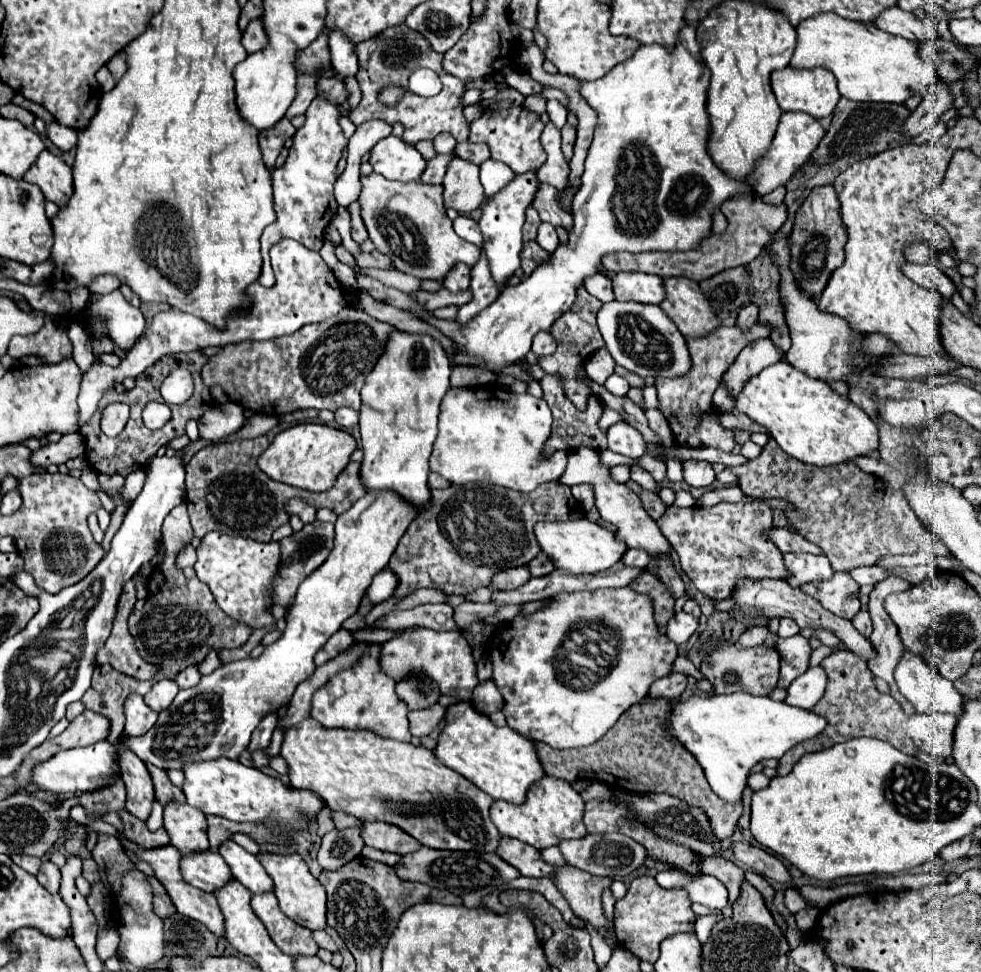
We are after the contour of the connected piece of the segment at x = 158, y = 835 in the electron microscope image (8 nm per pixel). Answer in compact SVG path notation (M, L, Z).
M123 810L123 812L119 812L121 814L121 820L123 820L123 824L125 824L125 830L123 830L123 834L125 834L125 838L127 840L131 840L133 844L137 844L137 846L141 846L141 848L147 848L147 850L151 850L151 848L161 848L161 846L167 846L169 844L169 836L167 836L167 832L165 832L165 828L161 828L161 830L157 830L157 832L149 832L147 830L147 824L141 820L135 820L135 816L131 816L127 810Z

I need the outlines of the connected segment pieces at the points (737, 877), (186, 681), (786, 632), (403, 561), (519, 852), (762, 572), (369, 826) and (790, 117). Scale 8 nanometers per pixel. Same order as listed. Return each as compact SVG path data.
M705 858L701 864L701 870L721 880L729 890L729 904L735 904L735 900L739 898L739 886L745 878L743 870L725 858Z
M191 666L191 668L185 668L183 672L179 672L179 676L175 676L175 682L177 686L183 690L183 688L193 688L195 684L199 684L201 680L201 674L197 670L197 666Z
M781 618L778 634L784 638L795 636L795 634L799 634L799 626L790 618Z
M547 482L543 488L535 492L515 492L499 486L489 484L453 484L447 490L431 490L433 498L425 512L407 528L403 534L397 550L391 556L389 568L397 572L399 590L395 592L397 598L407 596L417 588L435 588L447 596L453 594L467 594L475 588L489 586L491 578L507 568L525 566L529 564L539 552L541 546L533 534L533 526L541 520L569 520L571 510L575 510L575 500L571 488L559 482Z
M501 838L499 844L499 856L515 866L521 876L531 876L531 878L555 878L555 868L547 864L535 848L529 844L523 844L519 840L509 840Z
M719 502L715 506L691 506L691 508L667 508L665 514L657 520L663 536L669 540L673 550L679 556L683 572L693 580L693 584L713 600L729 600L735 592L735 584L743 578L747 580L787 580L791 574L783 564L783 554L773 540L767 538L767 532L773 528L771 508L765 502Z
M363 822L361 836L367 846L401 856L415 852L415 848L421 848L417 840L411 840L411 836L401 832L401 828L395 828L387 822Z
M783 112L771 152L763 160L759 160L759 164L755 166L755 174L751 176L751 186L753 186L755 194L765 196L765 194L773 192L775 188L785 186L791 180L791 176L809 160L811 152L817 148L817 144L821 142L823 136L825 136L825 130L813 116L803 114L803 112Z

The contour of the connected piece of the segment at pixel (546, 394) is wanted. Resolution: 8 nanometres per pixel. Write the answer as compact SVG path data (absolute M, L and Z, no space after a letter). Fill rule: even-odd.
M543 376L539 384L543 388L543 400L553 410L553 434L551 434L551 440L547 442L549 454L555 450L571 450L571 448L577 448L579 444L587 444L589 448L595 448L595 450L607 448L607 432L599 428L599 418L603 414L603 404L599 398L591 396L591 400L587 402L587 412L579 412L563 396L563 388L559 388L559 380L555 380L555 376Z

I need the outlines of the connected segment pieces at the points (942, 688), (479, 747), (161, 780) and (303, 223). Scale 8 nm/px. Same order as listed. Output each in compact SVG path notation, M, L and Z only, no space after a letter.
M905 652L899 668L895 670L895 680L901 694L917 712L947 712L953 716L963 714L963 696L959 696L953 682L943 680L933 672L933 668L927 668L919 656Z
M469 702L447 708L447 724L439 734L435 756L489 796L511 804L523 804L529 788L545 776L533 742L527 742L527 738L507 726L497 728L487 716L475 712Z
M147 764L147 768L149 768L151 776L153 776L155 796L157 796L157 800L159 800L159 804L161 804L161 806L165 806L165 804L167 804L167 802L171 802L171 800L175 800L175 802L179 802L179 804L185 804L183 790L181 790L181 788L177 788L177 786L173 786L173 784L169 782L167 772L163 772L163 770L159 770L159 768L151 768L149 764Z
M317 96L309 110L305 112L305 124L295 132L293 146L289 148L289 156L285 166L273 170L273 194L275 194L275 212L277 220L265 228L261 236L261 254L263 254L263 272L259 276L259 284L273 286L275 276L269 264L269 248L283 238L291 238L301 242L305 248L319 252L323 246L323 234L329 226L331 218L337 212L337 202L333 198L335 184L335 168L341 160L341 154L347 146L347 138L339 126L341 108L323 96Z

